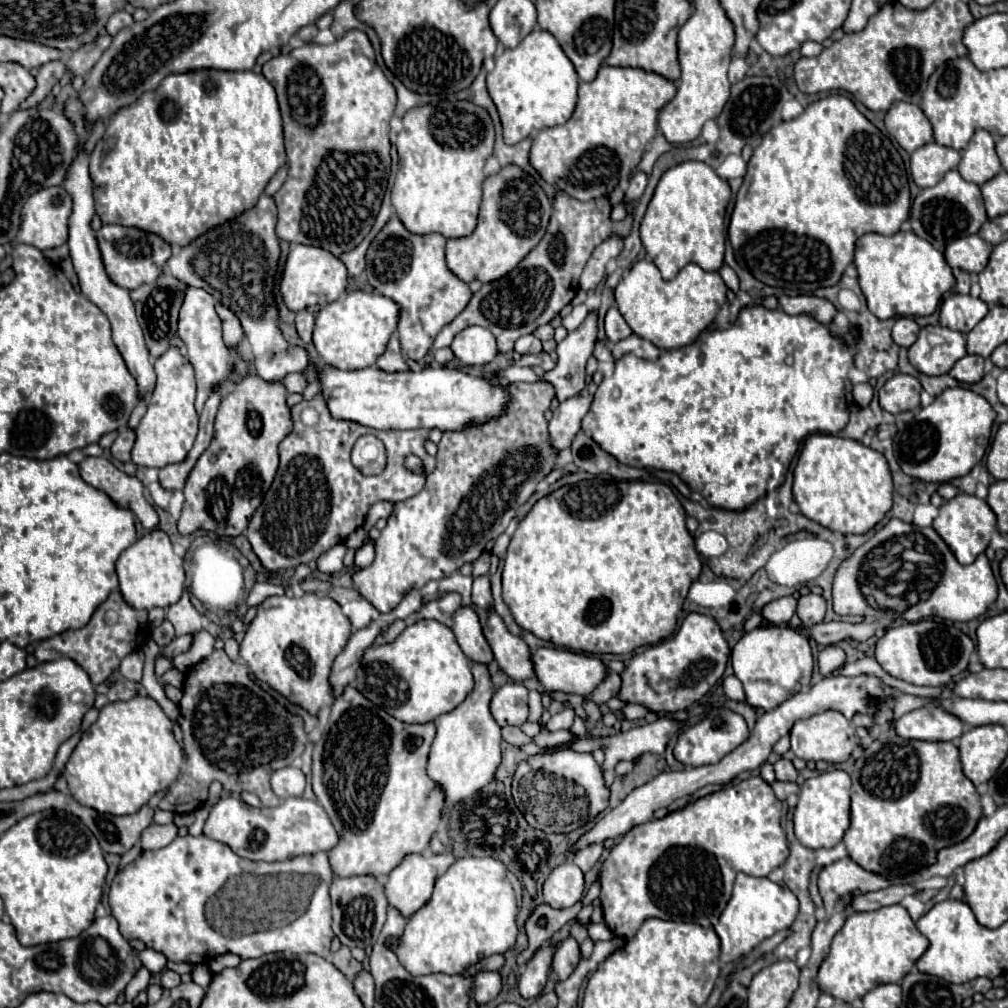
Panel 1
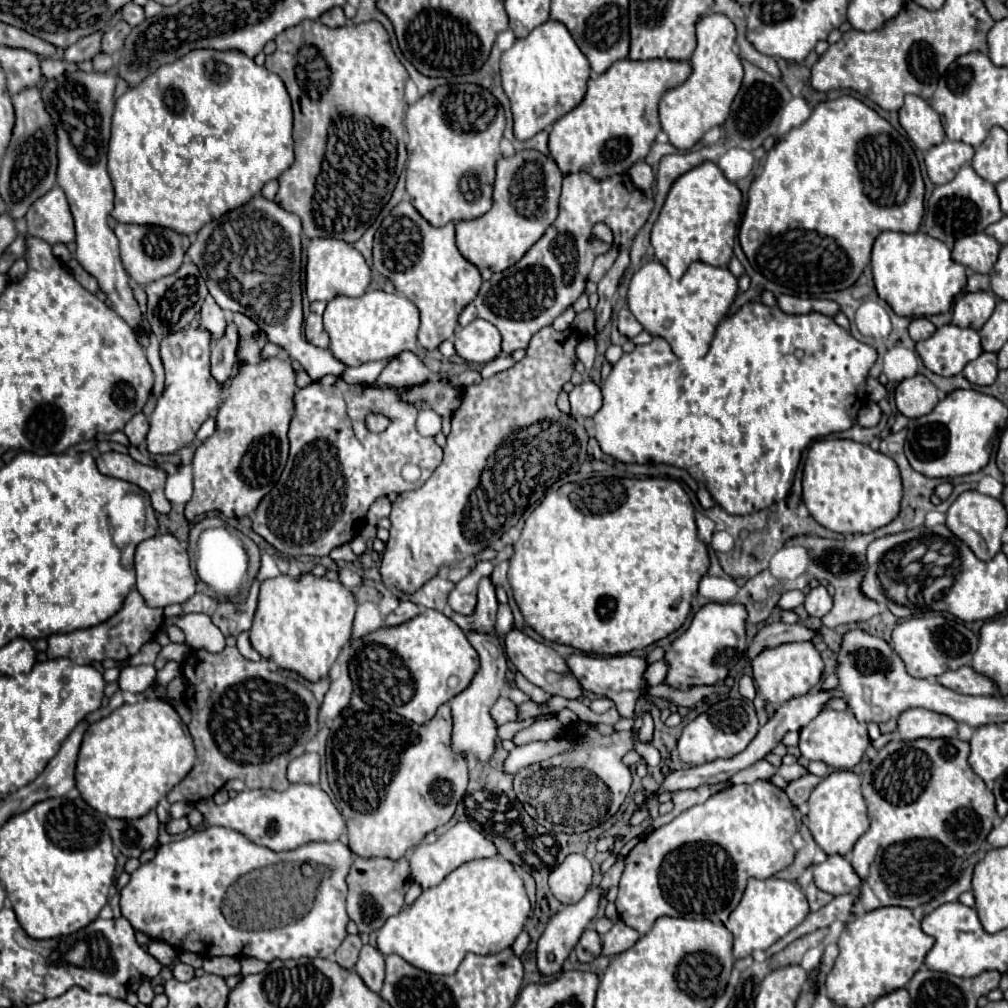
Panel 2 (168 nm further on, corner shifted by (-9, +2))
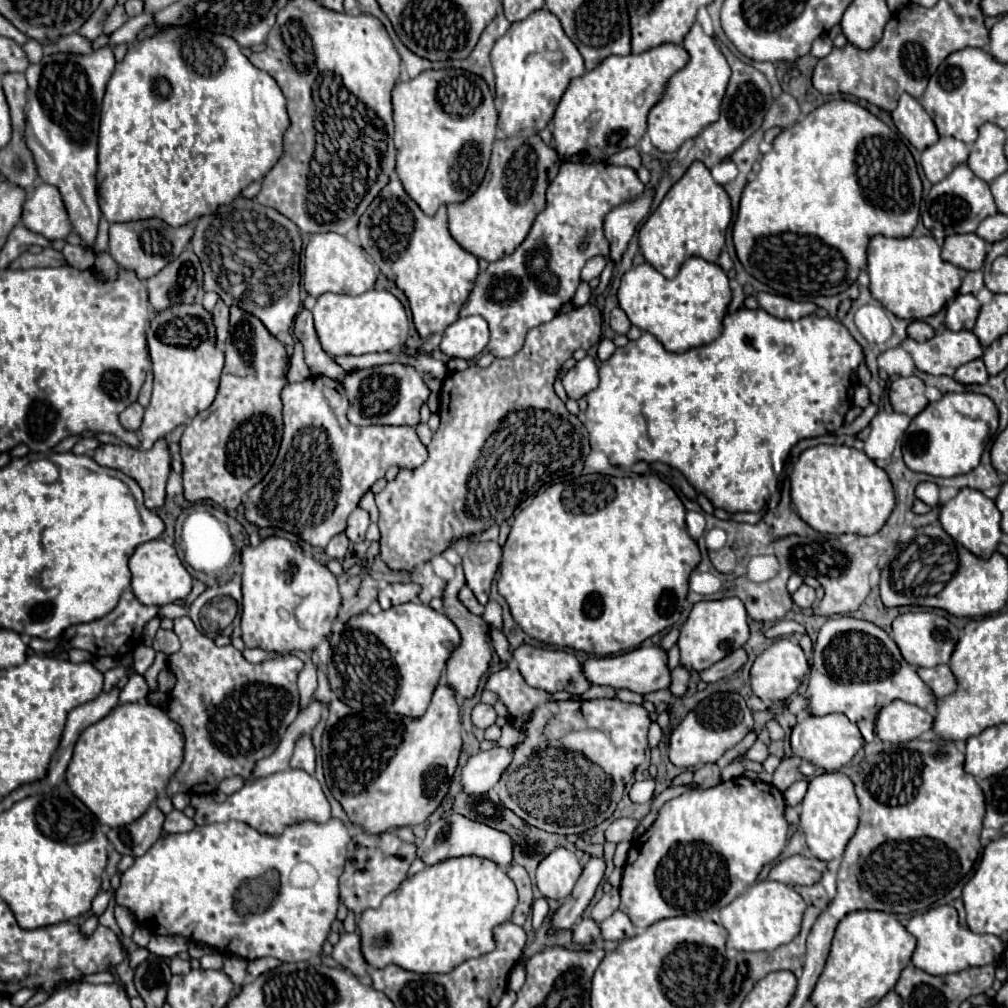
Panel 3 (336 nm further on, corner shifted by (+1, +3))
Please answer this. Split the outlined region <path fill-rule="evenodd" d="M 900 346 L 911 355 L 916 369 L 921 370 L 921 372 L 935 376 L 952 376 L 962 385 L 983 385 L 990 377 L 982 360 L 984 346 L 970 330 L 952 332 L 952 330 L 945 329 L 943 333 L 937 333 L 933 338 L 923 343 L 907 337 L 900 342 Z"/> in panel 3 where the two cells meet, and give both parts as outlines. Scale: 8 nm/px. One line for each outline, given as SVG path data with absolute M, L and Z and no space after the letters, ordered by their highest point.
M945 329L943 333L937 333L933 338L923 343L907 337L900 342L900 346L911 355L916 369L921 370L921 372L927 372L927 374L934 374L935 376L953 377L959 366L967 364L971 360L982 359L984 354L984 346L980 344L977 336L970 330L952 332L952 330Z
M982 359L971 360L971 362L959 366L953 375L953 378L962 385L983 385L989 377L990 374Z

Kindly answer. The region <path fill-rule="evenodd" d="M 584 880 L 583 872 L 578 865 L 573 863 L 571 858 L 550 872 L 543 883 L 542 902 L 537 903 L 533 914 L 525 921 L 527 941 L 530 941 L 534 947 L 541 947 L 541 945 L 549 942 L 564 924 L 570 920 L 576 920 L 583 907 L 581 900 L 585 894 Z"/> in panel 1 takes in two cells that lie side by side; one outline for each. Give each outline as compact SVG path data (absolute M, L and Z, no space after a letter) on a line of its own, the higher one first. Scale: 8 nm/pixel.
M570 858L550 872L543 883L542 902L554 909L573 907L585 894L584 875Z
M581 901L565 909L554 909L545 902L538 902L533 914L525 921L527 941L530 941L534 947L541 947L549 942L564 924L570 920L576 920L582 907Z

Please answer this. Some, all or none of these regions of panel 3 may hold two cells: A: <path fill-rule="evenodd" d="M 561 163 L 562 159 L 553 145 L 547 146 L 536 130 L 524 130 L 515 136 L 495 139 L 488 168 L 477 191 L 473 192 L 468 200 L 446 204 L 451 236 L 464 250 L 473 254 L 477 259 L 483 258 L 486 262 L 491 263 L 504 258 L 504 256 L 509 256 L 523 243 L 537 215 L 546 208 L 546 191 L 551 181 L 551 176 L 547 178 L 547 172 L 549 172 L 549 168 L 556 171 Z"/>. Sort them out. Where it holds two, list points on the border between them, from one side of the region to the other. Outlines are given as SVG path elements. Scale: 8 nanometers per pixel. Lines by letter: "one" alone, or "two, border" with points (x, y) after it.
A: one

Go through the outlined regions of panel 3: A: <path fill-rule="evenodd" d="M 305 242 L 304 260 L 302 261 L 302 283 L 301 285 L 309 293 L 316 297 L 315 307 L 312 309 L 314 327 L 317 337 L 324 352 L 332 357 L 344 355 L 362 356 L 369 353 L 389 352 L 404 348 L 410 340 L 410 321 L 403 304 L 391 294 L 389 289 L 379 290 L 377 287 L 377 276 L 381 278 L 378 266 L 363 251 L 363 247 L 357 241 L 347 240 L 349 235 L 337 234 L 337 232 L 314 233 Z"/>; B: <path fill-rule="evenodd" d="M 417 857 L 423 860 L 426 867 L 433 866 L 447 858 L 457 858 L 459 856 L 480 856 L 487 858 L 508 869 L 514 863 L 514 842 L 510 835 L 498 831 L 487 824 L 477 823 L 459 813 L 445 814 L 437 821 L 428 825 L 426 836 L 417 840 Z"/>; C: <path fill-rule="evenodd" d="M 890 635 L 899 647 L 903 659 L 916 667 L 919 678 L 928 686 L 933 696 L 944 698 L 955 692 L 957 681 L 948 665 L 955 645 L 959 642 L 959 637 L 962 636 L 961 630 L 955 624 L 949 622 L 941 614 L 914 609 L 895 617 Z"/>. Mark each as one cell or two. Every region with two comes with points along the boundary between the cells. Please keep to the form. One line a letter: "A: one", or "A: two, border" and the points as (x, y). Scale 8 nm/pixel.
A: two, border (377, 287), (354, 295), (326, 291), (316, 297)
B: one
C: two, border (947, 664), (938, 663), (932, 666), (916, 667)

